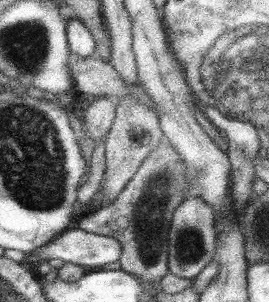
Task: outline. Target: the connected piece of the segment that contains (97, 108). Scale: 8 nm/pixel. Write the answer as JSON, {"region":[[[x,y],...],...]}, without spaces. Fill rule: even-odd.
{"region":[[[104,96],[81,115],[86,124],[84,131],[96,144],[100,144],[104,138],[109,138],[109,132],[118,118],[118,106],[119,100],[112,96]]]}

